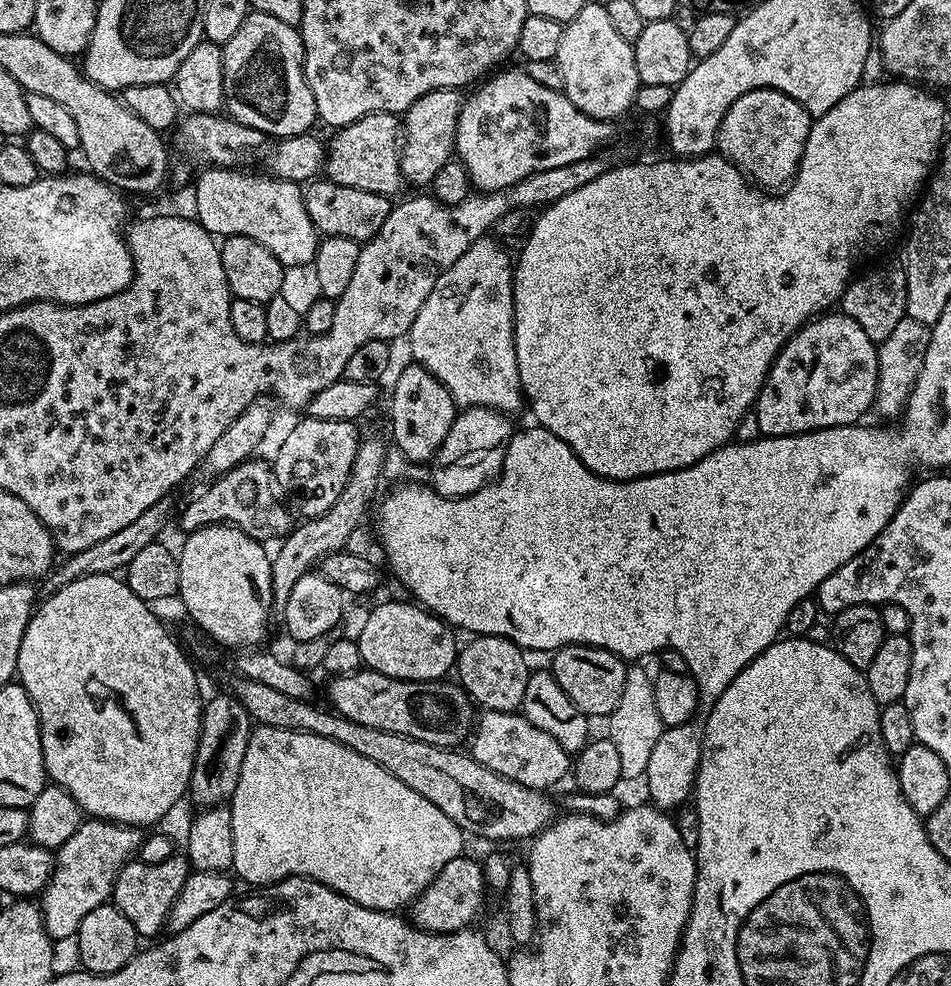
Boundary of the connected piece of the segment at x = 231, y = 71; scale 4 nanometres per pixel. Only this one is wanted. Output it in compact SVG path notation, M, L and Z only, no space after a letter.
M249 11L246 22L238 26L238 34L230 38L230 42L222 45L224 61L224 108L227 115L239 123L244 123L254 130L264 132L268 138L297 136L309 131L317 123L318 117L314 106L314 94L310 94L310 86L304 73L304 43L300 37L300 29L295 24L281 22L270 14Z

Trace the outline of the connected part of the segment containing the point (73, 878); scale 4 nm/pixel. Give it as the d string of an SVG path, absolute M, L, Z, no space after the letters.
M88 818L80 823L78 830L74 830L74 834L70 834L70 838L66 838L66 842L62 842L60 848L55 849L52 876L38 896L40 913L44 915L44 928L53 941L71 941L76 935L78 926L82 926L82 918L86 918L90 910L109 903L114 882L120 871L124 869L124 865L139 853L141 839L142 832L139 827Z

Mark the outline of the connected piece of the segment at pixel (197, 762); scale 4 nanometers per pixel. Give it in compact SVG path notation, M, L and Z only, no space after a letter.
M230 694L207 697L200 713L200 737L194 758L194 770L188 783L187 799L193 800L197 809L214 808L231 801L238 786L238 774L242 774L242 758L246 758L246 746L254 727L248 711Z

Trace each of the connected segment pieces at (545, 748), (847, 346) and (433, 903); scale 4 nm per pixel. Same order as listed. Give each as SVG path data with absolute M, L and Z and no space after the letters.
M481 711L471 729L470 744L471 740L470 755L479 764L527 788L552 790L567 772L569 775L570 753L562 750L562 746L558 746L558 742L554 742L546 730L538 730L522 714Z
M832 310L816 319L808 321L804 327L798 329L788 341L784 344L784 349L776 356L776 361L772 364L772 368L768 371L768 376L764 379L762 390L758 394L754 405L754 411L758 418L758 426L764 436L797 436L803 432L817 432L823 428L841 428L847 424L861 423L865 418L864 415L869 411L873 411L876 403L876 391L878 388L878 344L877 341L862 331L862 326L858 326L858 322L854 322L854 318L844 315L843 311Z
M456 854L440 868L440 873L429 879L426 890L416 897L410 905L410 920L423 932L460 932L469 927L472 919L484 908L484 870L479 859L471 860L468 856Z

